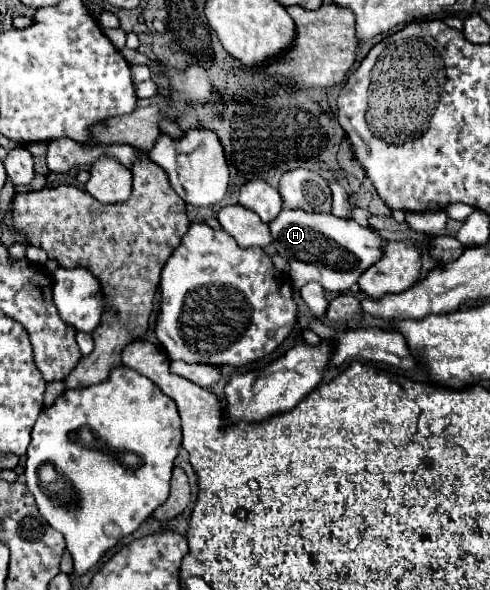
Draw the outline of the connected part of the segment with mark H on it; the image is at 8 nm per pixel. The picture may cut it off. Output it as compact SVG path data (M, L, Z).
M283 208L279 216L269 224L273 234L273 246L279 256L291 264L291 282L297 288L303 288L307 282L319 282L325 290L345 292L349 290L359 276L371 268L383 256L385 240L375 228L359 226L355 220L343 220L333 214L317 214L303 210Z

